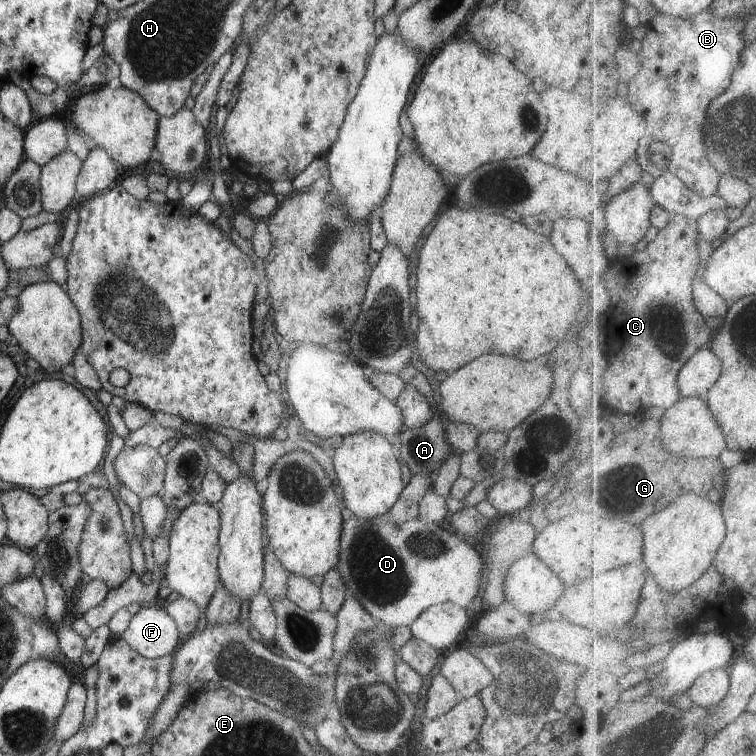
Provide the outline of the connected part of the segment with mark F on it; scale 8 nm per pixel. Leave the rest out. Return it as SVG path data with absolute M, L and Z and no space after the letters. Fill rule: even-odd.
M164 605L151 606L141 608L138 614L132 616L130 626L120 638L134 652L146 659L156 659L173 654L180 642L180 632Z

